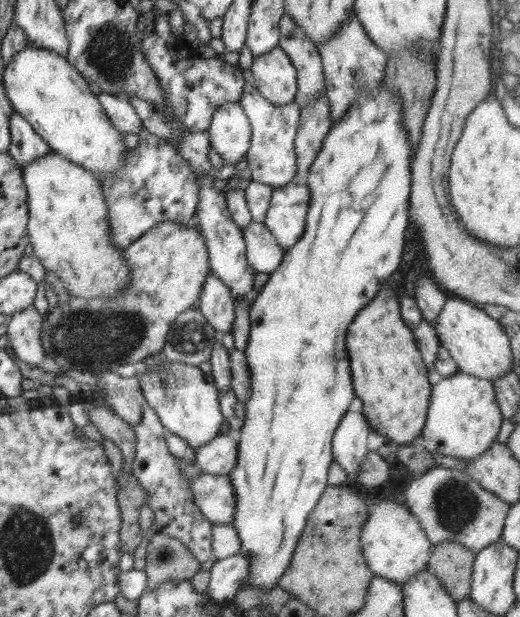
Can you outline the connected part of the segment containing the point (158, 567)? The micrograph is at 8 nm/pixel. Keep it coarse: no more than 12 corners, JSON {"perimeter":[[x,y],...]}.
{"perimeter":[[157,533],[148,544],[146,590],[186,581],[201,563],[182,541]]}

